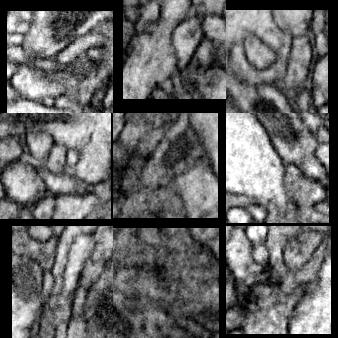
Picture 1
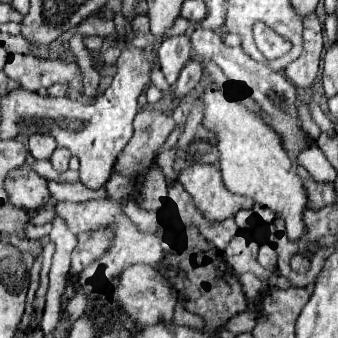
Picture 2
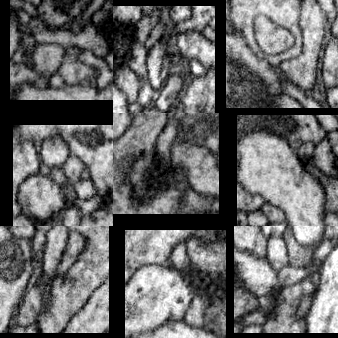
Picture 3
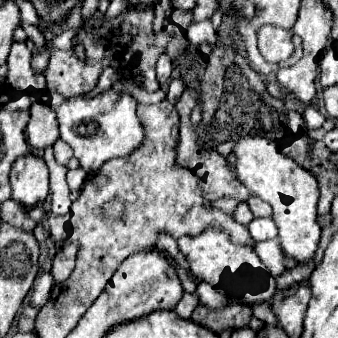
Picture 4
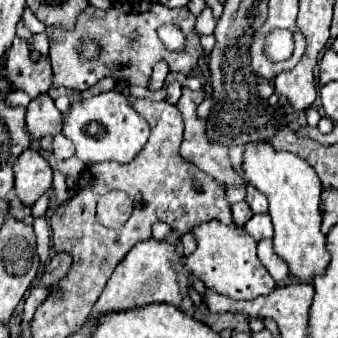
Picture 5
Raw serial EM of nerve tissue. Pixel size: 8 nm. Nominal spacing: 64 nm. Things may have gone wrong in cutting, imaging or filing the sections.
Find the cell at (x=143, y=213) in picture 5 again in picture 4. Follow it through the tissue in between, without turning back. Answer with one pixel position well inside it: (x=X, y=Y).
(x=159, y=198)

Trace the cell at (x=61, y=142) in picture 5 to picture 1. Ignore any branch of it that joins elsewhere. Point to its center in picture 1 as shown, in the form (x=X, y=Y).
(x=57, y=160)

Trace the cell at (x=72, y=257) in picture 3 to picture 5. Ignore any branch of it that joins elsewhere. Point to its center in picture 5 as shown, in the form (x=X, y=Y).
(x=60, y=266)

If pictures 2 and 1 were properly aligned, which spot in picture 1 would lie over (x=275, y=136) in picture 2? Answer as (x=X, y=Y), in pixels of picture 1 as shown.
(x=266, y=134)

